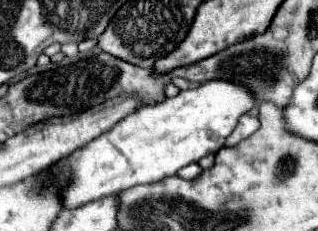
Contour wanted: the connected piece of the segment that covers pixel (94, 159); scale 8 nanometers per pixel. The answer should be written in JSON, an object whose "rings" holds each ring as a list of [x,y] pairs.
{"rings":[[[213,79],[195,89],[179,91],[179,95],[161,103],[141,107],[121,119],[111,131],[63,159],[61,165],[71,169],[67,189],[63,189],[63,207],[75,209],[135,185],[157,183],[175,175],[181,167],[197,163],[209,153],[217,153],[233,133],[239,117],[257,105],[255,93],[249,91],[245,85]]]}

